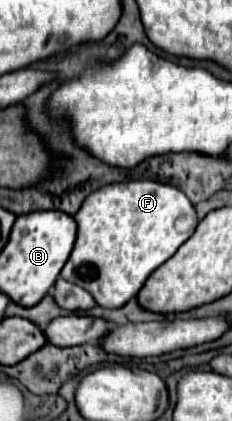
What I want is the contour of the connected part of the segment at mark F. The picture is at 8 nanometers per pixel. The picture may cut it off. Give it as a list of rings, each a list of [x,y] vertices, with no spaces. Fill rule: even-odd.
[[[129,180],[107,184],[91,192],[73,218],[77,222],[77,240],[61,276],[89,290],[95,302],[103,308],[121,308],[131,298],[135,298],[151,272],[167,262],[177,252],[177,248],[191,238],[199,224],[195,206],[177,186],[159,184],[155,180]]]

